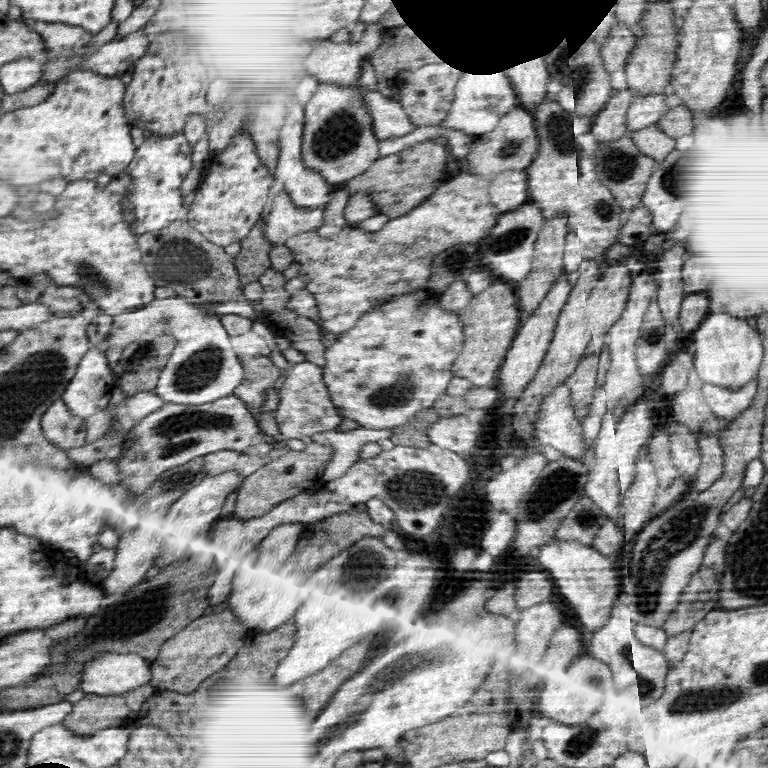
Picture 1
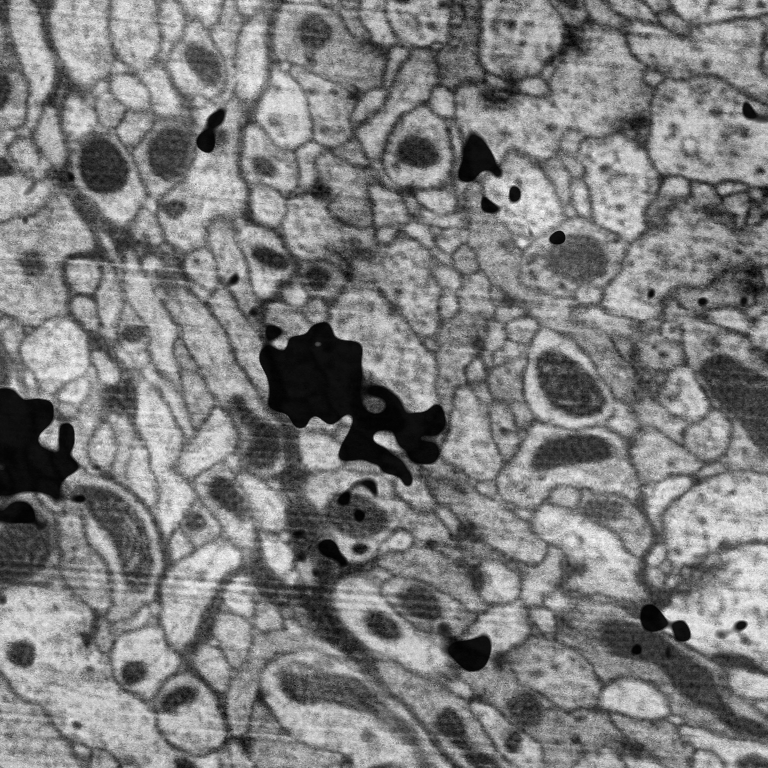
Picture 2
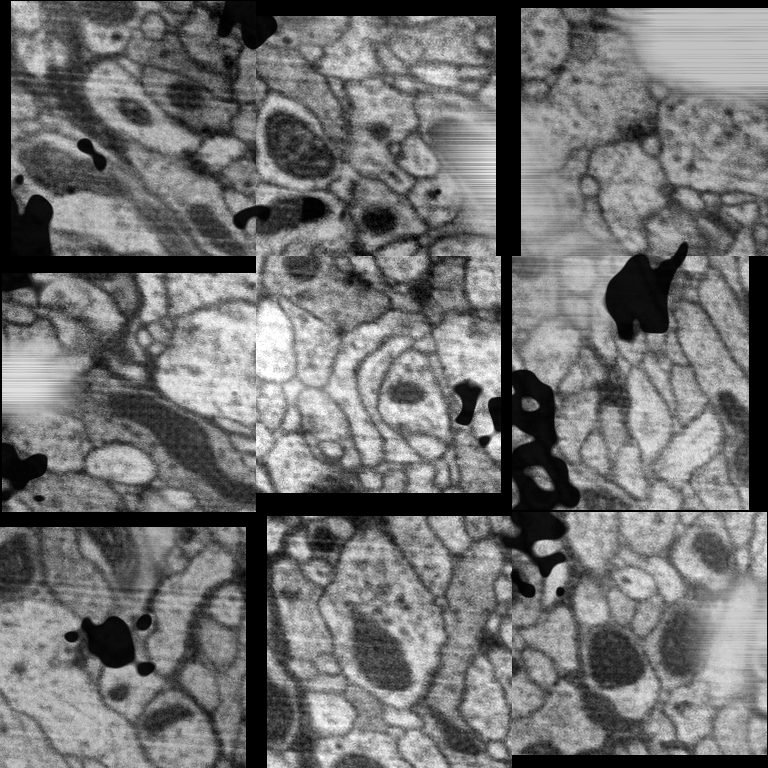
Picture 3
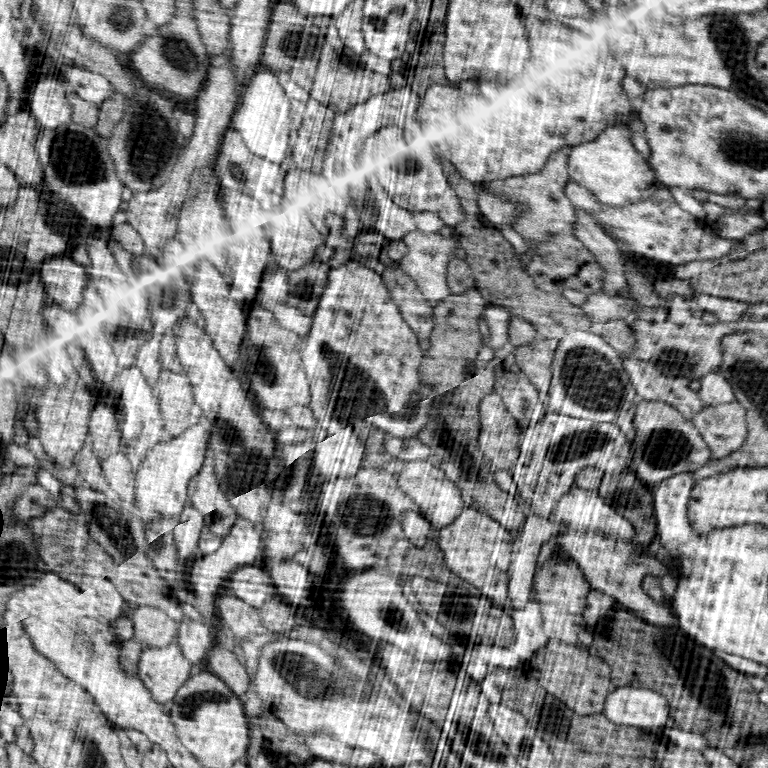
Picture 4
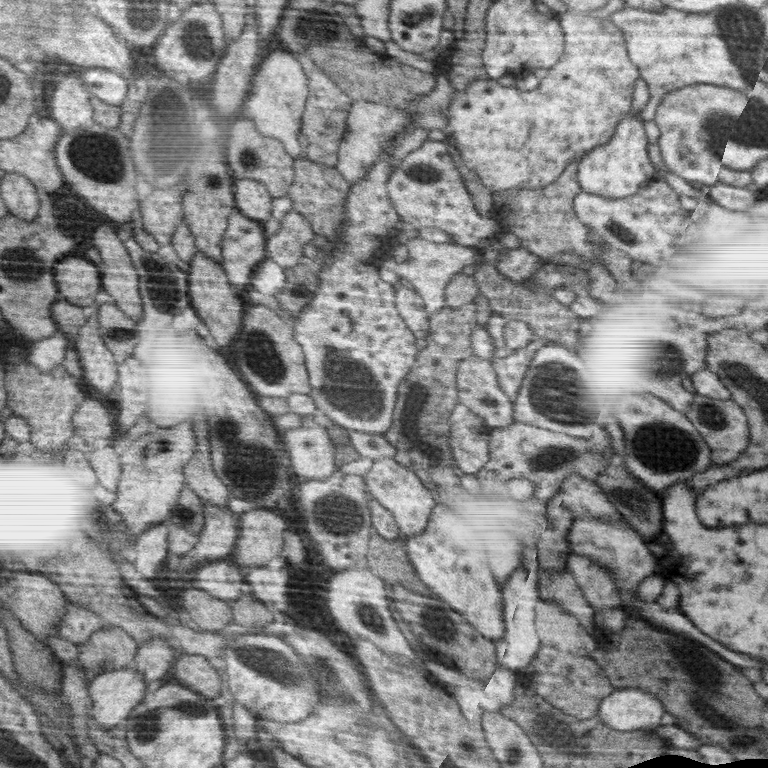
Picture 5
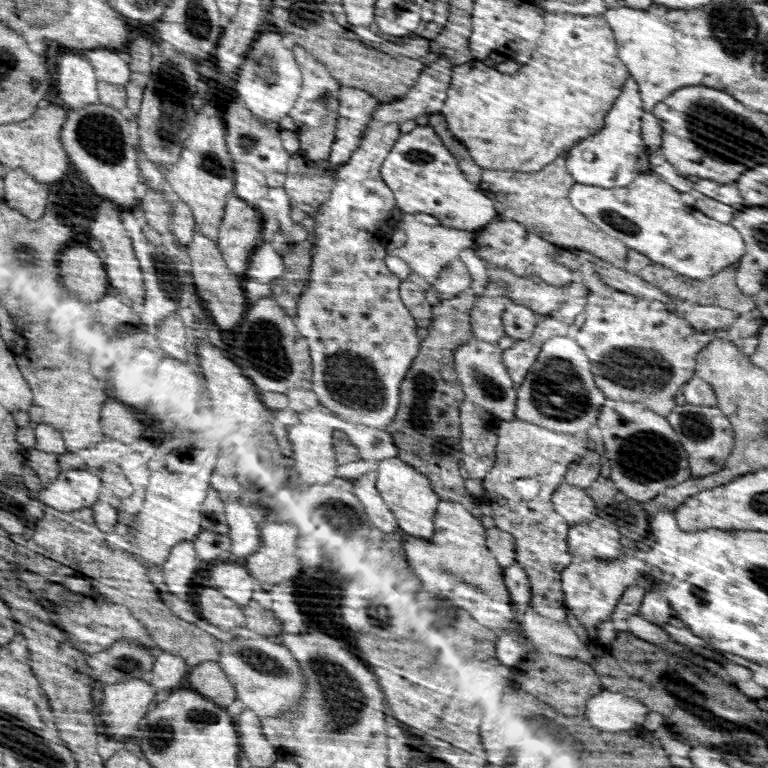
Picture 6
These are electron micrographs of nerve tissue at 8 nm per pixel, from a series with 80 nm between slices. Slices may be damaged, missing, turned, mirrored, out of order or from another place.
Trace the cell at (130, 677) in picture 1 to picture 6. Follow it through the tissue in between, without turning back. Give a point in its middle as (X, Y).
(609, 711)

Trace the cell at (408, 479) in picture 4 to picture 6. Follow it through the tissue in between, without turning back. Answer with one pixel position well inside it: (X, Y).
(410, 495)

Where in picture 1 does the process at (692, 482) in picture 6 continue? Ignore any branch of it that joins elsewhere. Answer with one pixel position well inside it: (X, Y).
(1, 425)

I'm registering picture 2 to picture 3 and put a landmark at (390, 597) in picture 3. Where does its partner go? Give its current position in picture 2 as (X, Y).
(380, 337)

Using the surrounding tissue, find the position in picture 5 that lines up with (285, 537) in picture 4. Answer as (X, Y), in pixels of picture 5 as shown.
(261, 533)

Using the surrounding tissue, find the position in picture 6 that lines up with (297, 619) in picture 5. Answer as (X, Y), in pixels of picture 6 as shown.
(308, 627)

